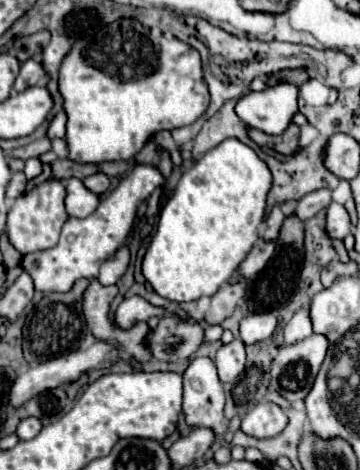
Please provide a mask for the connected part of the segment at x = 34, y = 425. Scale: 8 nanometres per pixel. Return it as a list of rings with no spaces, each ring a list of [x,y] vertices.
[[[24,418],[20,424],[18,424],[18,430],[16,430],[16,436],[20,440],[32,440],[38,432],[40,432],[42,424],[38,418]]]

